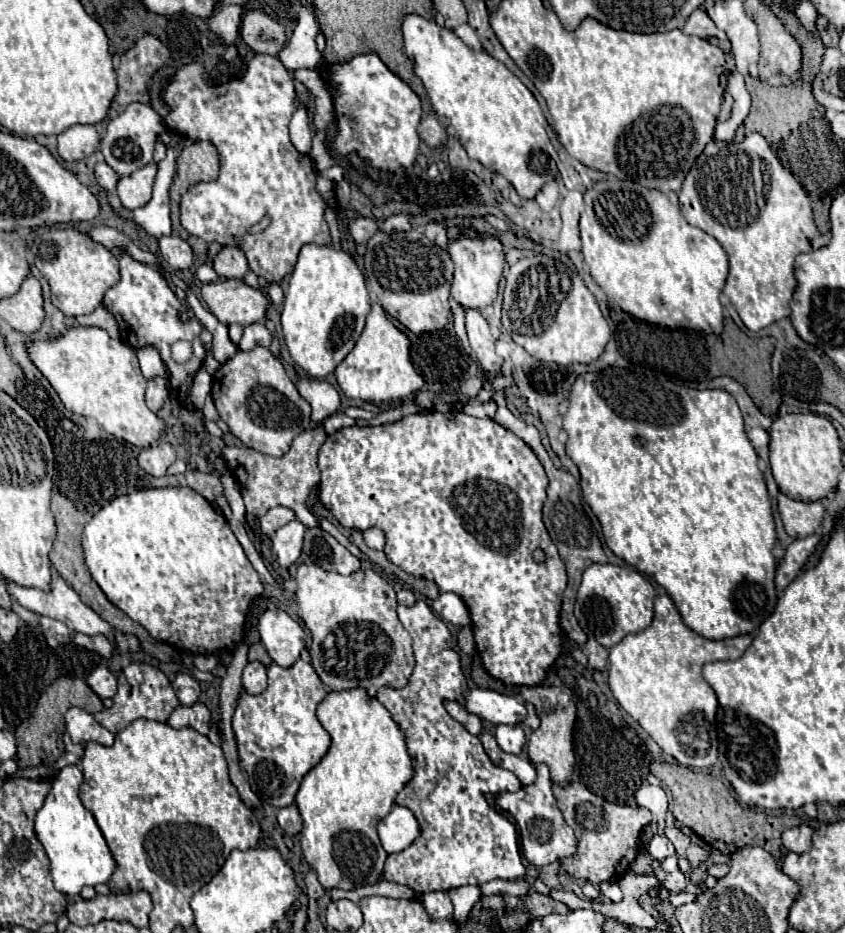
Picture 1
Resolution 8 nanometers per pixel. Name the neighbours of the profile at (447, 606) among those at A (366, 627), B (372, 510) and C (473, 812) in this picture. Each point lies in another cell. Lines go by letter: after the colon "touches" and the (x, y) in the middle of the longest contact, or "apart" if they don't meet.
A: apart
B: touches (463, 601)
C: touches (438, 615)

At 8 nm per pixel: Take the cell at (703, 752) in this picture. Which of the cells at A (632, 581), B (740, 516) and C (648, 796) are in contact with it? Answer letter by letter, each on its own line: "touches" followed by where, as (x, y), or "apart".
A: touches (641, 630)
B: touches (698, 632)
C: apart

